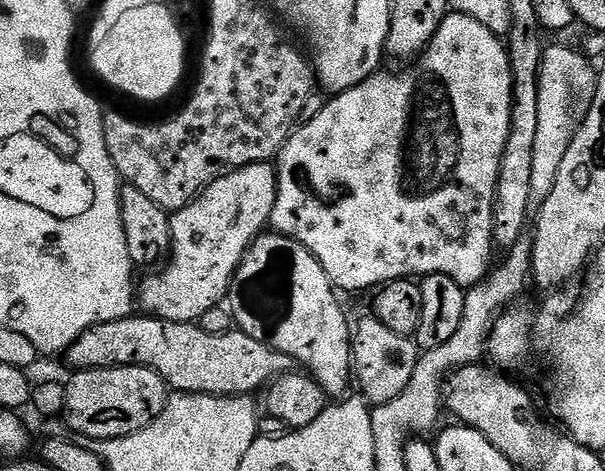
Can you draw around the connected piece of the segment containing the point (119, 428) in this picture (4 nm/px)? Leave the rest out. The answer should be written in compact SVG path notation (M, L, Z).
M104 367L103 369L78 371L72 377L73 380L65 383L67 401L63 419L69 422L70 429L74 431L70 432L74 436L84 437L86 440L118 439L151 425L163 413L171 394L171 389L163 381L163 377L146 367Z

